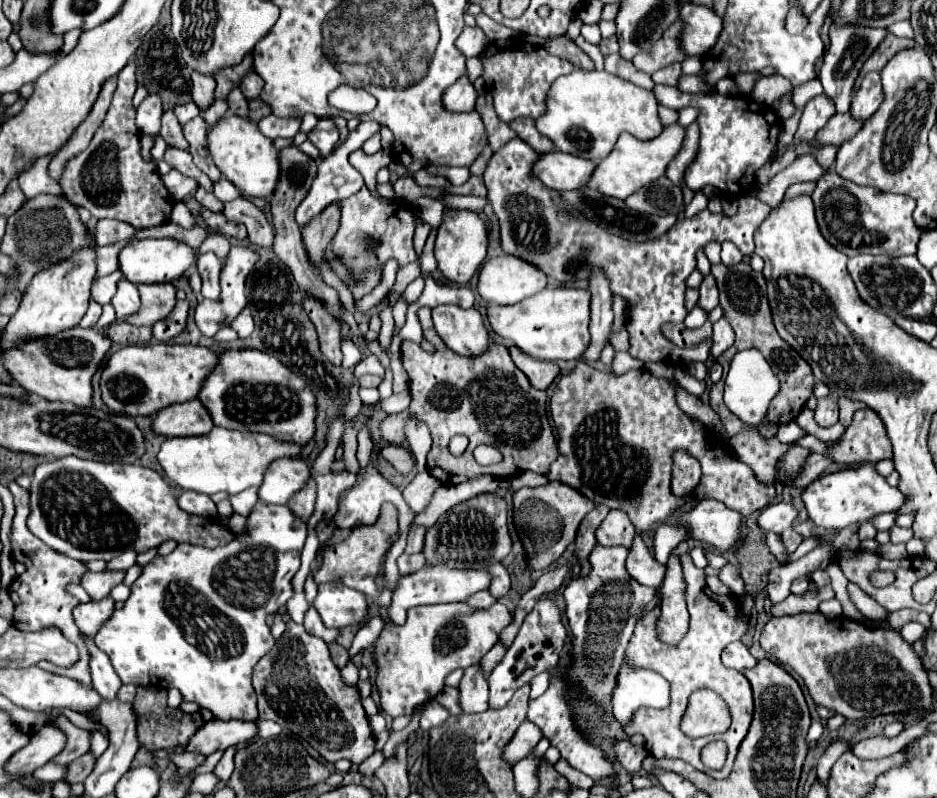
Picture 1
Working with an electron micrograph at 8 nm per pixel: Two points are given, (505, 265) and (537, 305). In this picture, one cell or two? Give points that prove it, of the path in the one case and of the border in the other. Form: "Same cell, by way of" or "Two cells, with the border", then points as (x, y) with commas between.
Two cells, with the border (486, 304), (519, 304), (522, 300), (535, 296), (549, 285)

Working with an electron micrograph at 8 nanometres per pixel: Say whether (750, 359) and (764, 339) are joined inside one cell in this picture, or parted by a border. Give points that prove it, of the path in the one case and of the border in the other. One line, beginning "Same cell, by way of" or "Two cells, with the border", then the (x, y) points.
Two cells, with the border (730, 364), (732, 358), (738, 352), (757, 348), (757, 351), (762, 353), (766, 362), (772, 367), (774, 374)

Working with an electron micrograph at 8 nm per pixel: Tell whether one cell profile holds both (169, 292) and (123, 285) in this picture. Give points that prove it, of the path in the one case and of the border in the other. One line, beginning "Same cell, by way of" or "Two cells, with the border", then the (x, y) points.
Two cells, with the border (122, 321), (124, 318), (127, 318), (128, 316), (135, 314), (140, 309), (140, 297), (137, 285)

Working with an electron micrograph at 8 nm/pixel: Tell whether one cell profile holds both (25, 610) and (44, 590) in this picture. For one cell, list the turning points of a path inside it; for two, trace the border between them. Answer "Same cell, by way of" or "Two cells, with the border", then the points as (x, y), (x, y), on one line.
Same cell, by way of (40, 606)

